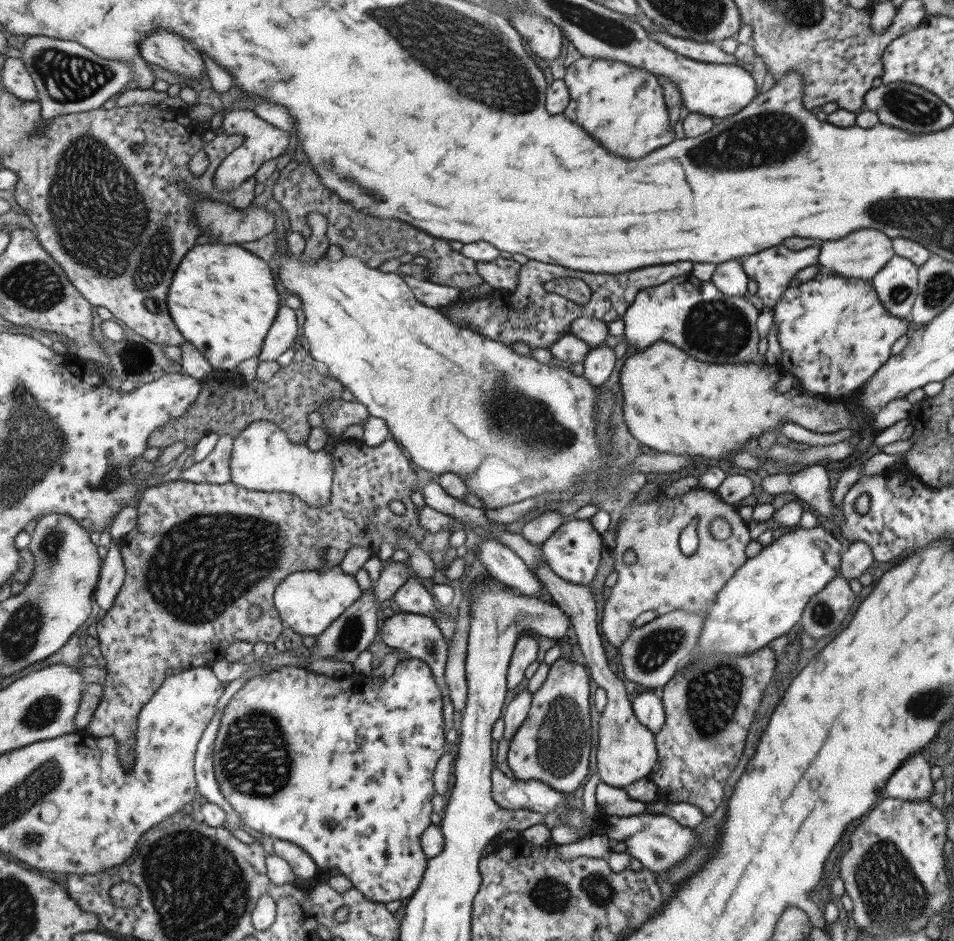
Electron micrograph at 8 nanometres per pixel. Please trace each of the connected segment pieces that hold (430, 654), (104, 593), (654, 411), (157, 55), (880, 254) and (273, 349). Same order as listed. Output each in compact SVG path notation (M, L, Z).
M390 612L385 615L385 623L383 625L383 629L381 631L381 638L383 642L391 647L392 649L396 649L397 651L404 651L408 654L409 658L417 658L419 660L425 661L429 666L431 666L434 675L436 676L436 681L442 688L442 692L444 694L444 715L446 716L446 730L445 736L448 732L448 729L451 730L453 728L453 724L455 724L455 710L453 701L451 700L450 690L446 681L446 672L445 672L445 664L447 664L447 658L449 658L449 643L446 639L446 636L443 634L442 628L438 625L438 622L432 617L417 613L405 613L405 612Z
M121 540L112 541L107 558L103 561L99 580L97 580L93 599L102 610L108 611L112 607L125 584L126 566L121 547Z
M658 340L645 350L636 351L627 357L622 365L619 386L622 392L623 418L629 434L653 450L688 454L691 457L701 456L709 460L727 459L738 452L744 442L754 440L762 432L775 432L779 436L784 420L816 433L832 433L842 428L858 429L854 417L849 415L841 401L814 397L799 388L777 394L773 387L780 377L775 365L768 365L764 360L709 364L695 360L669 342Z
M153 32L151 38L142 40L139 50L146 61L177 72L187 80L201 82L207 76L207 66L201 54L186 38L173 32Z
M869 229L853 232L853 236L822 241L819 247L818 265L847 280L869 281L893 256L891 239L885 236L885 233Z
M283 305L258 356L260 362L277 360L281 354L285 354L295 344L297 334L299 334L299 318L295 314L295 309Z

